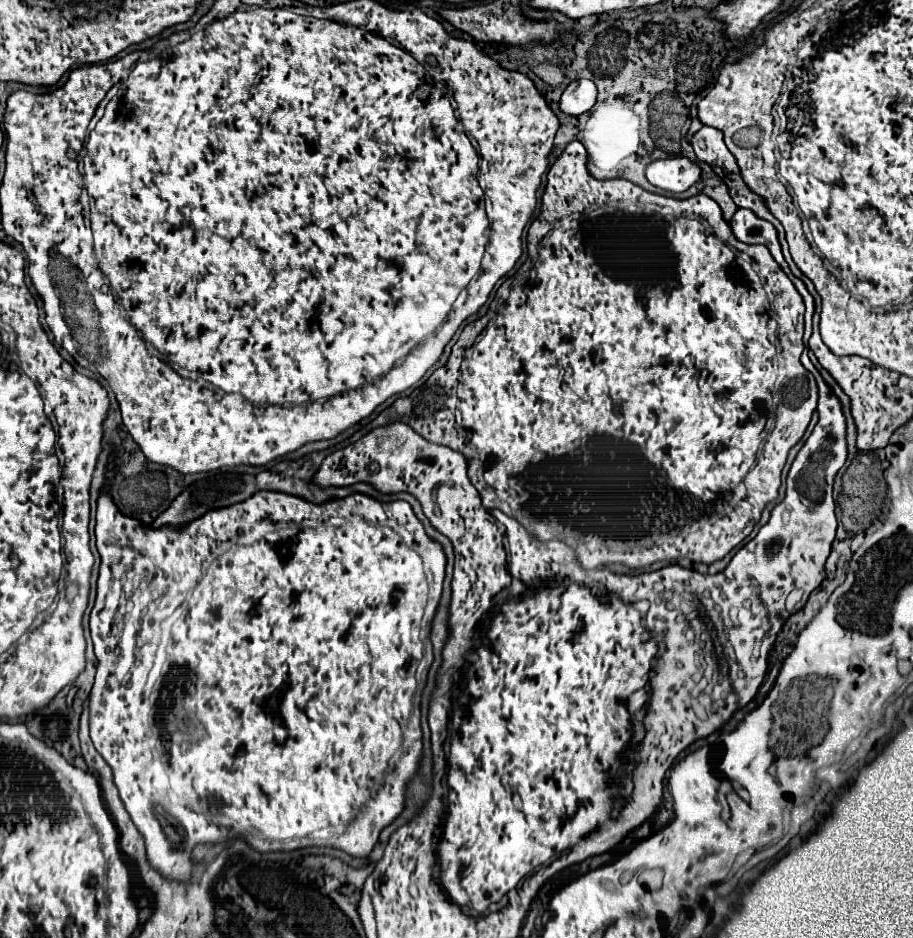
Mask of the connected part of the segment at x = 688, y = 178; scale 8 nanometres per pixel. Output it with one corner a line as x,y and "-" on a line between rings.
674,156
674,158
664,158
648,164
646,168
646,178
650,184
668,190
668,192
684,192
692,184
700,180
702,170
698,164
690,162
684,156

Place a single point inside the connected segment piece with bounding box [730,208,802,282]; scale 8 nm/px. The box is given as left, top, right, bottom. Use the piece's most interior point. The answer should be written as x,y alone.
748,227

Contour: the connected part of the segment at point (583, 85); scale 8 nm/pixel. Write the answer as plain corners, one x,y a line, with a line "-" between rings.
588,78
572,80
560,98
560,110
570,116
582,116
590,112
590,108
596,104
596,96
598,88
592,80

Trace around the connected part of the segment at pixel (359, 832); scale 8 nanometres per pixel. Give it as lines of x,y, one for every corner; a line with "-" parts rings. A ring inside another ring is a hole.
102,488
96,504
96,548
102,564
98,596
90,612
90,632
98,658
96,682
88,698
90,736
96,750
114,772
114,784
120,790
120,798
132,816
134,826
146,842
146,854
152,868
166,880
188,882
196,868
196,862
192,860
192,850
196,846
216,846
238,838
260,854
274,850
290,852
306,846
330,846
344,850
354,858
368,858
378,844
380,832
402,814
406,787
417,774
422,757
420,703
427,671
434,660
430,630
426,632
422,620
430,590
422,558
424,552
436,548
436,544
432,544
432,538
426,534
412,506
404,500
380,502
360,492
346,498
330,498
324,504
312,504
284,492
256,492
256,496
240,504
206,512
183,528
150,528
140,520
122,514
110,496
110,488
-
264,518
274,524
290,522
290,526
266,532
264,540
252,546
240,542
234,542
230,548
225,546
237,533
250,532
252,526
-
328,518
342,518
344,524
332,526
326,522
-
306,520
316,520
316,526
308,528
304,524

